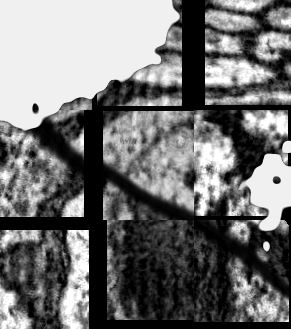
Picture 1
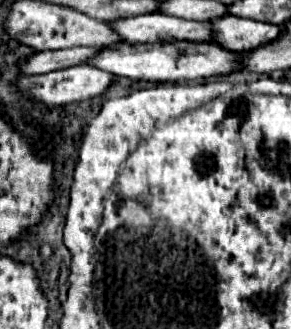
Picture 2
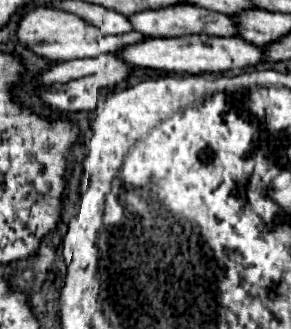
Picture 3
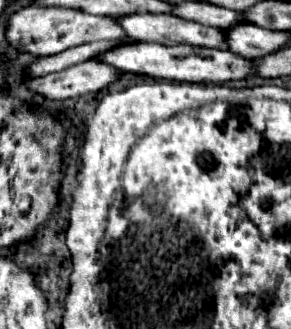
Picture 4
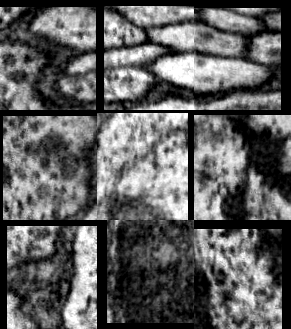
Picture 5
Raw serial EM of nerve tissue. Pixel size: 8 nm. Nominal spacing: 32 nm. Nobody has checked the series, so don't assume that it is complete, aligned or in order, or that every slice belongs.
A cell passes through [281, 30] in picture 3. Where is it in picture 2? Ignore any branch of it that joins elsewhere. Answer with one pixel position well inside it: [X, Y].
[237, 34]

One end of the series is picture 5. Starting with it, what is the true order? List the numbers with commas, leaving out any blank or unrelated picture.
5, 1, 3, 4, 2

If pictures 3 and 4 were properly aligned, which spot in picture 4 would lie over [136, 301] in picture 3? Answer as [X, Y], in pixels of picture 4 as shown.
[136, 310]

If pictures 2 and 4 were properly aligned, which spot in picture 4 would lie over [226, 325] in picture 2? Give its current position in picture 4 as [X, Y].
[222, 321]

